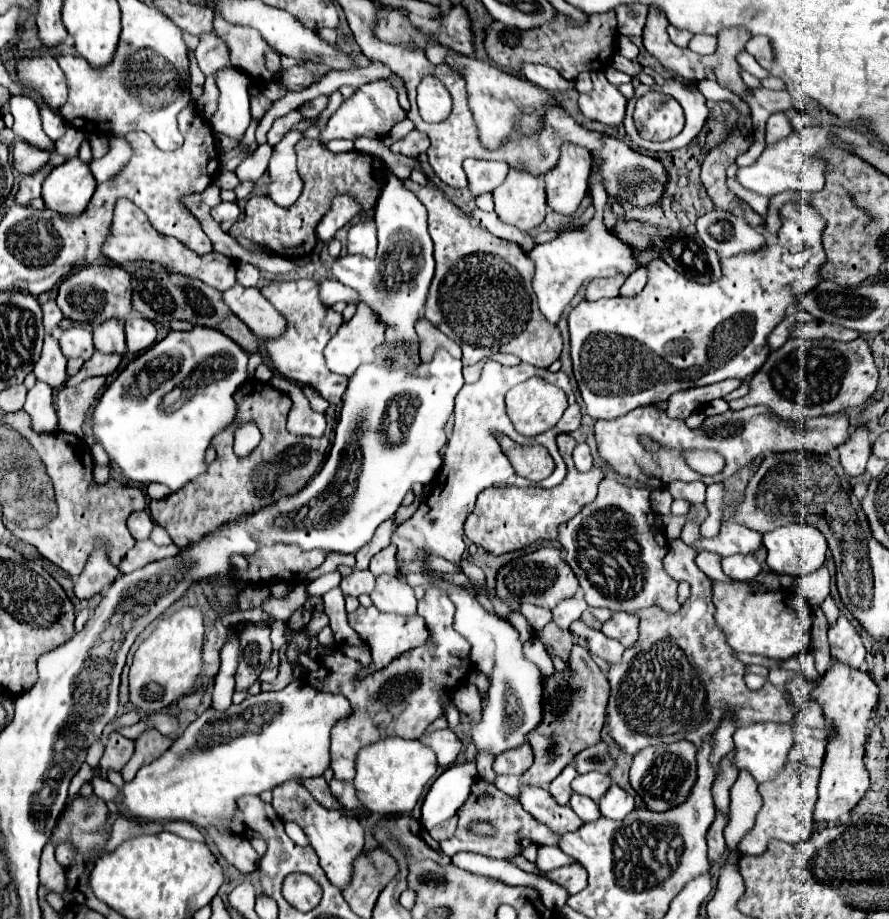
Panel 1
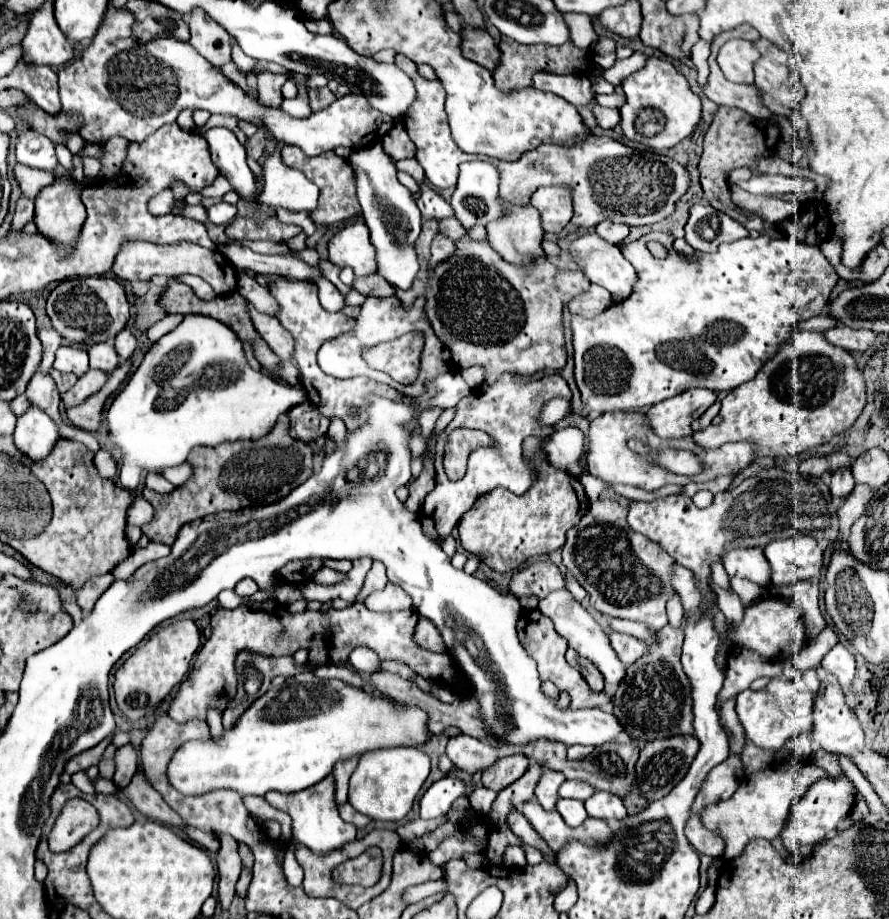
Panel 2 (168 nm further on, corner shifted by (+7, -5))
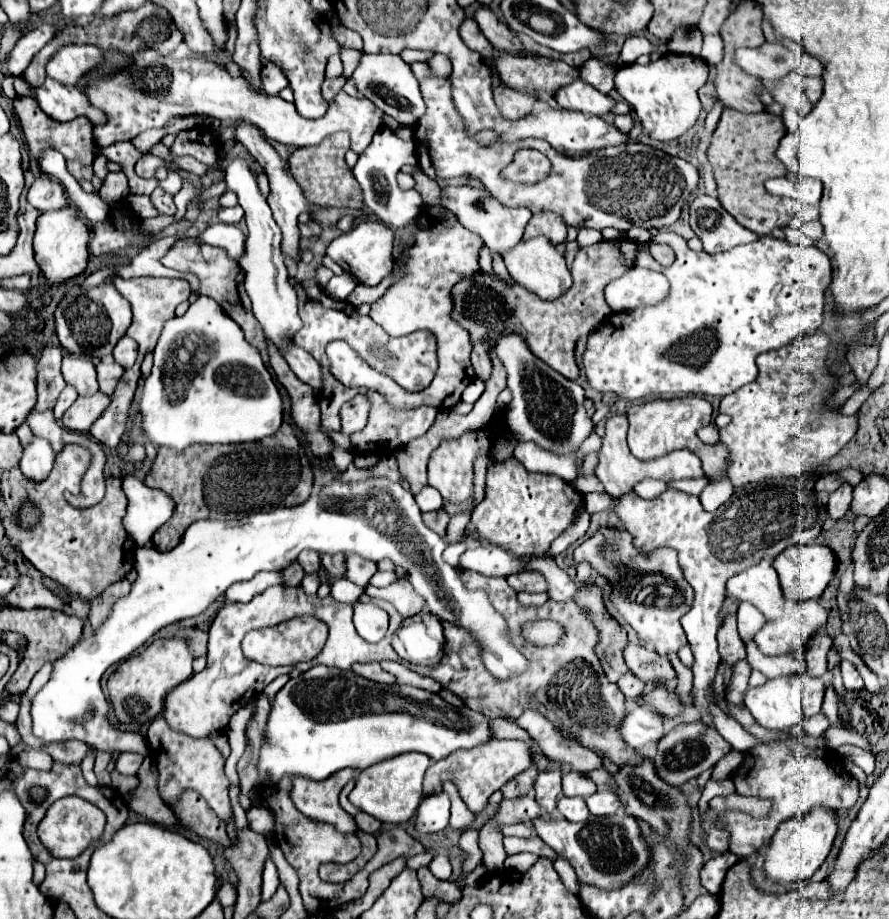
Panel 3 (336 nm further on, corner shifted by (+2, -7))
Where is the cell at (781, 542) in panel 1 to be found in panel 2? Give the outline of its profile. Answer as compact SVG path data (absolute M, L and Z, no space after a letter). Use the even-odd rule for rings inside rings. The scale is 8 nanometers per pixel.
M807 535L773 541L763 553L771 565L771 583L775 587L819 577L823 567L823 549Z

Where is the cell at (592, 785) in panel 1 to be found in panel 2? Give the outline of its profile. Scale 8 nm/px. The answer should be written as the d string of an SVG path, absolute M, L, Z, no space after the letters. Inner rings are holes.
M565 781L559 787L561 797L571 797L571 799L579 799L579 801L589 799L593 793L595 793L595 789L589 787L587 783L581 783L581 781Z

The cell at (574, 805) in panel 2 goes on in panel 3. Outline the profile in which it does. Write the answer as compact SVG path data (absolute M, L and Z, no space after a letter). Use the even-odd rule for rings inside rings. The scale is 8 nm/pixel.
M562 797L558 801L558 811L564 815L564 819L572 823L584 823L590 817L582 797Z

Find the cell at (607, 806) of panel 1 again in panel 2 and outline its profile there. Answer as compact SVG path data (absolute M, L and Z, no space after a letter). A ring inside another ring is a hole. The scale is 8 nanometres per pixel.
M595 791L587 801L585 801L585 809L591 817L599 817L599 819L623 819L627 817L625 805L617 795L609 795L607 791Z

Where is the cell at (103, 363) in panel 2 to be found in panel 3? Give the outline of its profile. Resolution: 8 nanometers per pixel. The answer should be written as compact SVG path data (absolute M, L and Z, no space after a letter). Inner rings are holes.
M108 357L108 359L98 361L96 371L98 371L100 391L102 391L102 393L112 395L112 391L114 391L114 387L116 387L116 383L118 383L118 379L120 379L120 377L122 377L122 373L124 373L122 365L118 365L112 357Z

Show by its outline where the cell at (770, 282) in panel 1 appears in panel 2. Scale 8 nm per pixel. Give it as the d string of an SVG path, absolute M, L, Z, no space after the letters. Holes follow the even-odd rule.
M653 231L623 245L621 253L639 275L633 295L593 319L573 317L575 381L587 409L599 413L627 411L651 407L693 387L731 391L747 383L783 343L793 339L801 321L823 313L829 293L839 279L819 247L795 239L771 239L769 235L757 239L745 237L723 243L717 253L697 251L695 257L675 251L673 241L671 233ZM653 239L667 247L669 255L665 259L655 259L649 253L647 243Z

